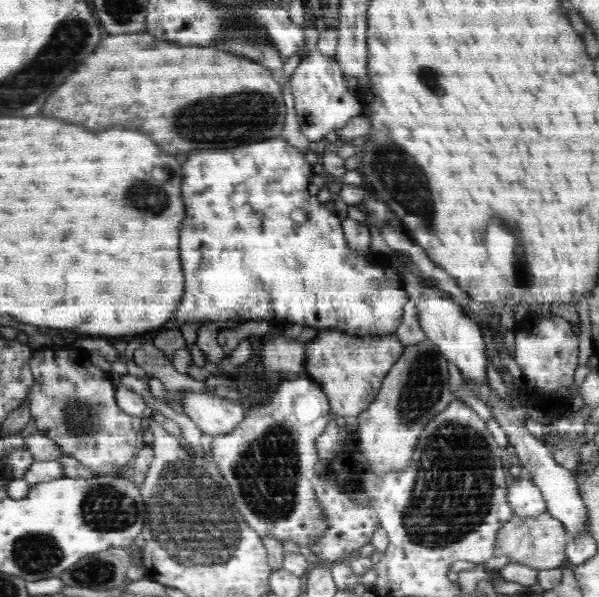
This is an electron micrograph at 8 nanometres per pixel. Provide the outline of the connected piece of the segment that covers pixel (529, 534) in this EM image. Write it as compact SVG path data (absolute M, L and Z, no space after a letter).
M549 512L539 516L515 516L505 522L497 534L495 548L498 555L505 555L513 563L519 563L537 570L551 570L551 568L565 567L566 546L569 534L565 527Z

